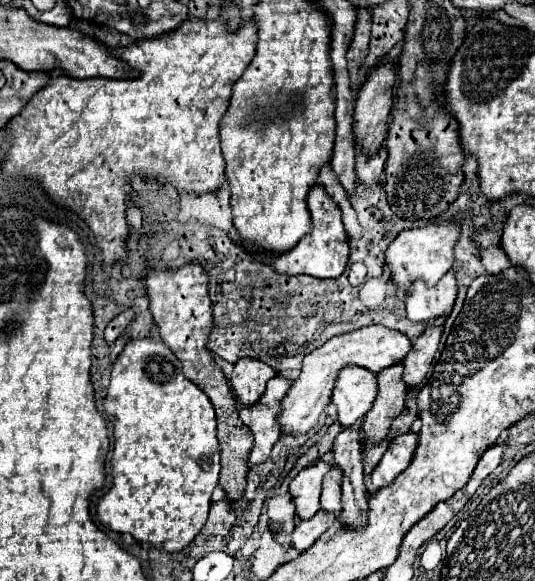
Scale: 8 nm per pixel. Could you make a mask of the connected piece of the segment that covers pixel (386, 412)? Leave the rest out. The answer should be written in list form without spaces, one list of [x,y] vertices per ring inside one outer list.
[[[394,364],[376,374],[378,378],[378,396],[372,410],[362,420],[364,442],[380,444],[386,440],[392,420],[402,412],[406,398],[406,384],[400,380],[402,364]]]

